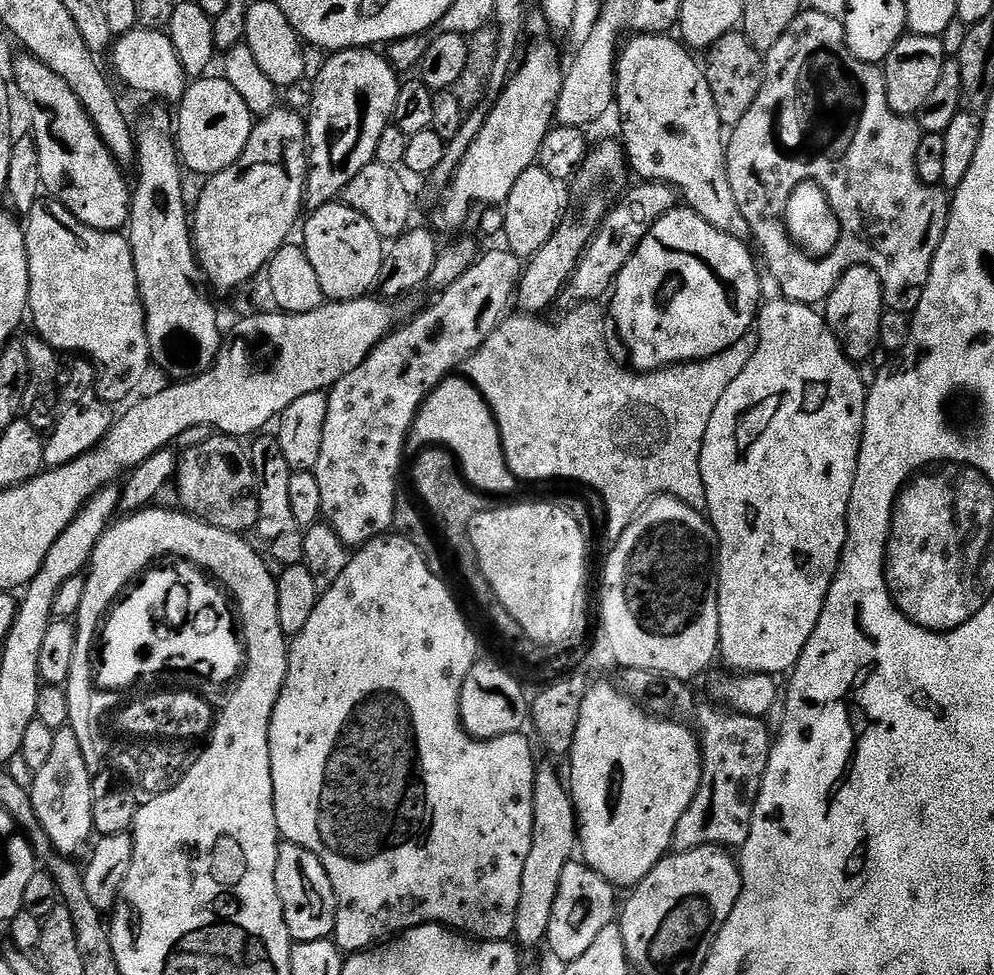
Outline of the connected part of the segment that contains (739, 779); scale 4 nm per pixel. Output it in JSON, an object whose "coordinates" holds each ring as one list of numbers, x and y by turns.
{"coordinates":[[700,708,696,712,696,720,700,723,698,727,698,739,700,742,700,757,703,758,702,762,702,778,700,779,700,785,698,786,698,794,694,794,694,802,690,802,690,806,686,806,686,812,682,814,682,818,678,818,678,824,676,826,676,832,672,836,672,843,675,851,685,852,691,848,697,848,698,846,706,846,707,844,718,844,729,850,739,850,743,848,746,838,750,834,750,822,752,821,752,811,756,805,756,799,760,793,760,787,762,786,762,778,766,774,766,766,768,765,768,759,772,753,772,741,774,739,773,733,768,733,768,728,763,724,761,717,756,714,745,714,735,710,727,713,729,716,723,716,716,708]]}

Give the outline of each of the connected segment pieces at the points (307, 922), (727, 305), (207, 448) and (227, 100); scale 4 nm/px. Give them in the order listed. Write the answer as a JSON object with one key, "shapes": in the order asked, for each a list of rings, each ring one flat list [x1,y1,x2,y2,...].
{"shapes":[[[281,843,276,863,276,885,293,941,324,940,335,933,336,891,318,854,300,843]],[[669,207,648,225,640,243,616,273,610,289,611,323,612,320,616,323,621,342,640,366,660,366,681,358,703,358,728,348,753,327,762,304,760,272,756,269,754,252,752,257,739,235,716,228,693,207,683,207]],[[215,434,192,444,178,456,175,487,180,487,180,496,184,499,187,509,193,513,203,514,208,518,215,518,223,527,229,530,255,529,258,510,260,509,260,490,256,483,256,471,252,465,249,449,244,448,239,439,231,434]],[[227,75,204,76,196,80,184,92,184,101,180,104,180,120,178,116,178,148,182,160,189,169,196,168,203,160,209,160,212,166,232,164,242,154,246,142,254,127,254,113,241,91,239,84,229,79]]]}

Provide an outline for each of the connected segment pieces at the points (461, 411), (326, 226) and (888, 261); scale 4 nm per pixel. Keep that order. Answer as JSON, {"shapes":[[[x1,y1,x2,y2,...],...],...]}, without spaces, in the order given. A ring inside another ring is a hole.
{"shapes":[[[449,375,433,392,425,396,424,403,412,419,407,447,419,450,425,446,447,446,454,453,464,479,469,484,484,494,508,492,518,484,518,480,513,476,504,457,504,447,492,407,484,401,483,394,471,379,456,375]],[[340,203,321,204,311,213,312,217,308,221,306,221,307,219,303,221,305,224,302,247,310,258,314,270,318,273,318,280,325,293,333,292,331,295,336,298,351,298,357,294,367,293,371,289,368,287,380,280,380,267,384,261,386,244,385,241,380,241,383,240,382,234,377,230,367,212,351,203,349,203,350,205]],[[810,8,801,11,788,29,778,39,771,41,769,48,772,49,766,52,762,90,758,90,758,98,754,98,754,106,750,106,750,110,746,110,744,117,734,125,727,137,731,189,734,190,734,195,741,207,741,214,744,216,745,223,752,226,752,230,760,242,761,253,759,252,759,255,762,260,762,255,764,255,764,260,768,263,768,268,772,271,777,286,784,291,781,293,787,299,796,300,800,304,809,306,819,305,821,302,827,301,829,294,834,290,836,281,840,279,840,275,846,269,851,268,853,264,866,264,880,276,880,281,884,287,884,299,889,309,908,308,907,310,915,310,922,298,922,290,930,278,932,259,942,242,942,234,948,225,949,193,943,187,928,184,918,174,916,155,918,154,918,142,922,135,922,128,919,128,912,121,911,115,897,111,892,107,888,97,888,83,884,80,883,67,879,63,876,65,876,62,858,54,855,48,848,45,844,21,839,15,831,16,830,13,823,12,820,8],[784,168,804,168,804,176,808,176,808,172,812,172,812,176,824,176,824,184,828,184,828,188,832,188,832,204,836,204,836,208,840,208,840,220,844,220,844,240,840,240,840,248,836,248,836,252,832,252,832,256,828,256,828,260,820,260,820,264,816,264,816,260,808,260,808,256,800,256,800,252,796,252,796,248,772,248,772,212,776,212,776,216,780,216,780,204,776,204,776,200,772,200,772,184,784,184]]]}

